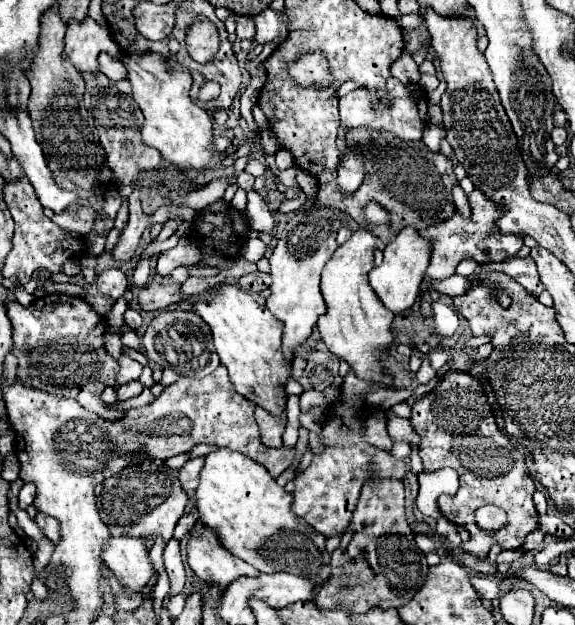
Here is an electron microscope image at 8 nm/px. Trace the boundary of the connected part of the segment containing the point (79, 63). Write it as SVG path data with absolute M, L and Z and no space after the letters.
M84 18L82 22L70 20L66 30L66 58L80 72L88 72L96 76L98 70L98 52L107 52L116 59L121 59L123 53L112 40L108 28L98 26L92 18Z

